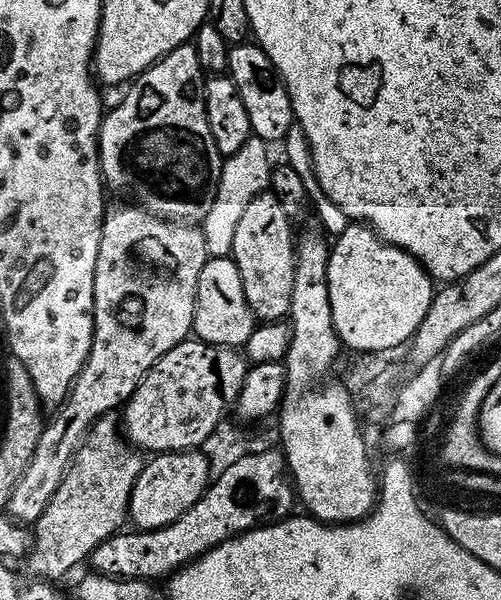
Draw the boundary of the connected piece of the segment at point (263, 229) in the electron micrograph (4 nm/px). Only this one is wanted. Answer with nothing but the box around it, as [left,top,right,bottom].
[232,190,296,321]

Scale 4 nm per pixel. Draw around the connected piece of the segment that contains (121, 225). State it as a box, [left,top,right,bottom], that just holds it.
[7,202,209,522]

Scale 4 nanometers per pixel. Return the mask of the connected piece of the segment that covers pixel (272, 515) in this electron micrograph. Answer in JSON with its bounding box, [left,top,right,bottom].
[88,447,295,580]

